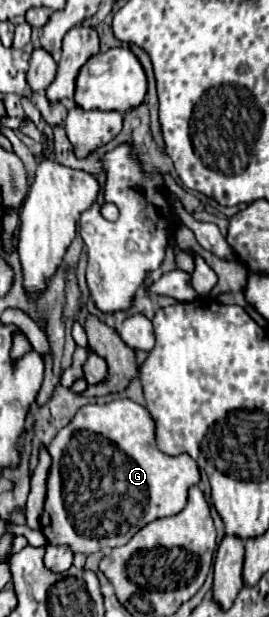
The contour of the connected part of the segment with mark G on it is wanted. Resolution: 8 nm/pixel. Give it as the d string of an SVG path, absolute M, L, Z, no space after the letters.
M128 398L82 406L56 434L48 452L52 456L52 466L40 528L50 544L66 544L74 552L82 554L124 546L146 524L178 514L186 506L188 490L200 482L198 466L188 454L168 456L158 450L156 424L152 422L152 416L144 406Z

